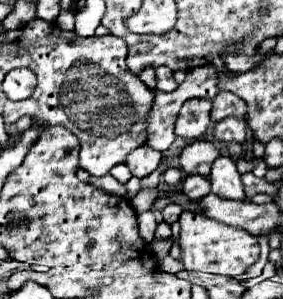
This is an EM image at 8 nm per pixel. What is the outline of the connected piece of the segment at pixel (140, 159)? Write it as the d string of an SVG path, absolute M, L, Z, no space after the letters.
M143 145L143 147L137 147L131 155L127 155L125 165L131 169L135 177L145 177L157 169L159 161L161 161L161 151Z

